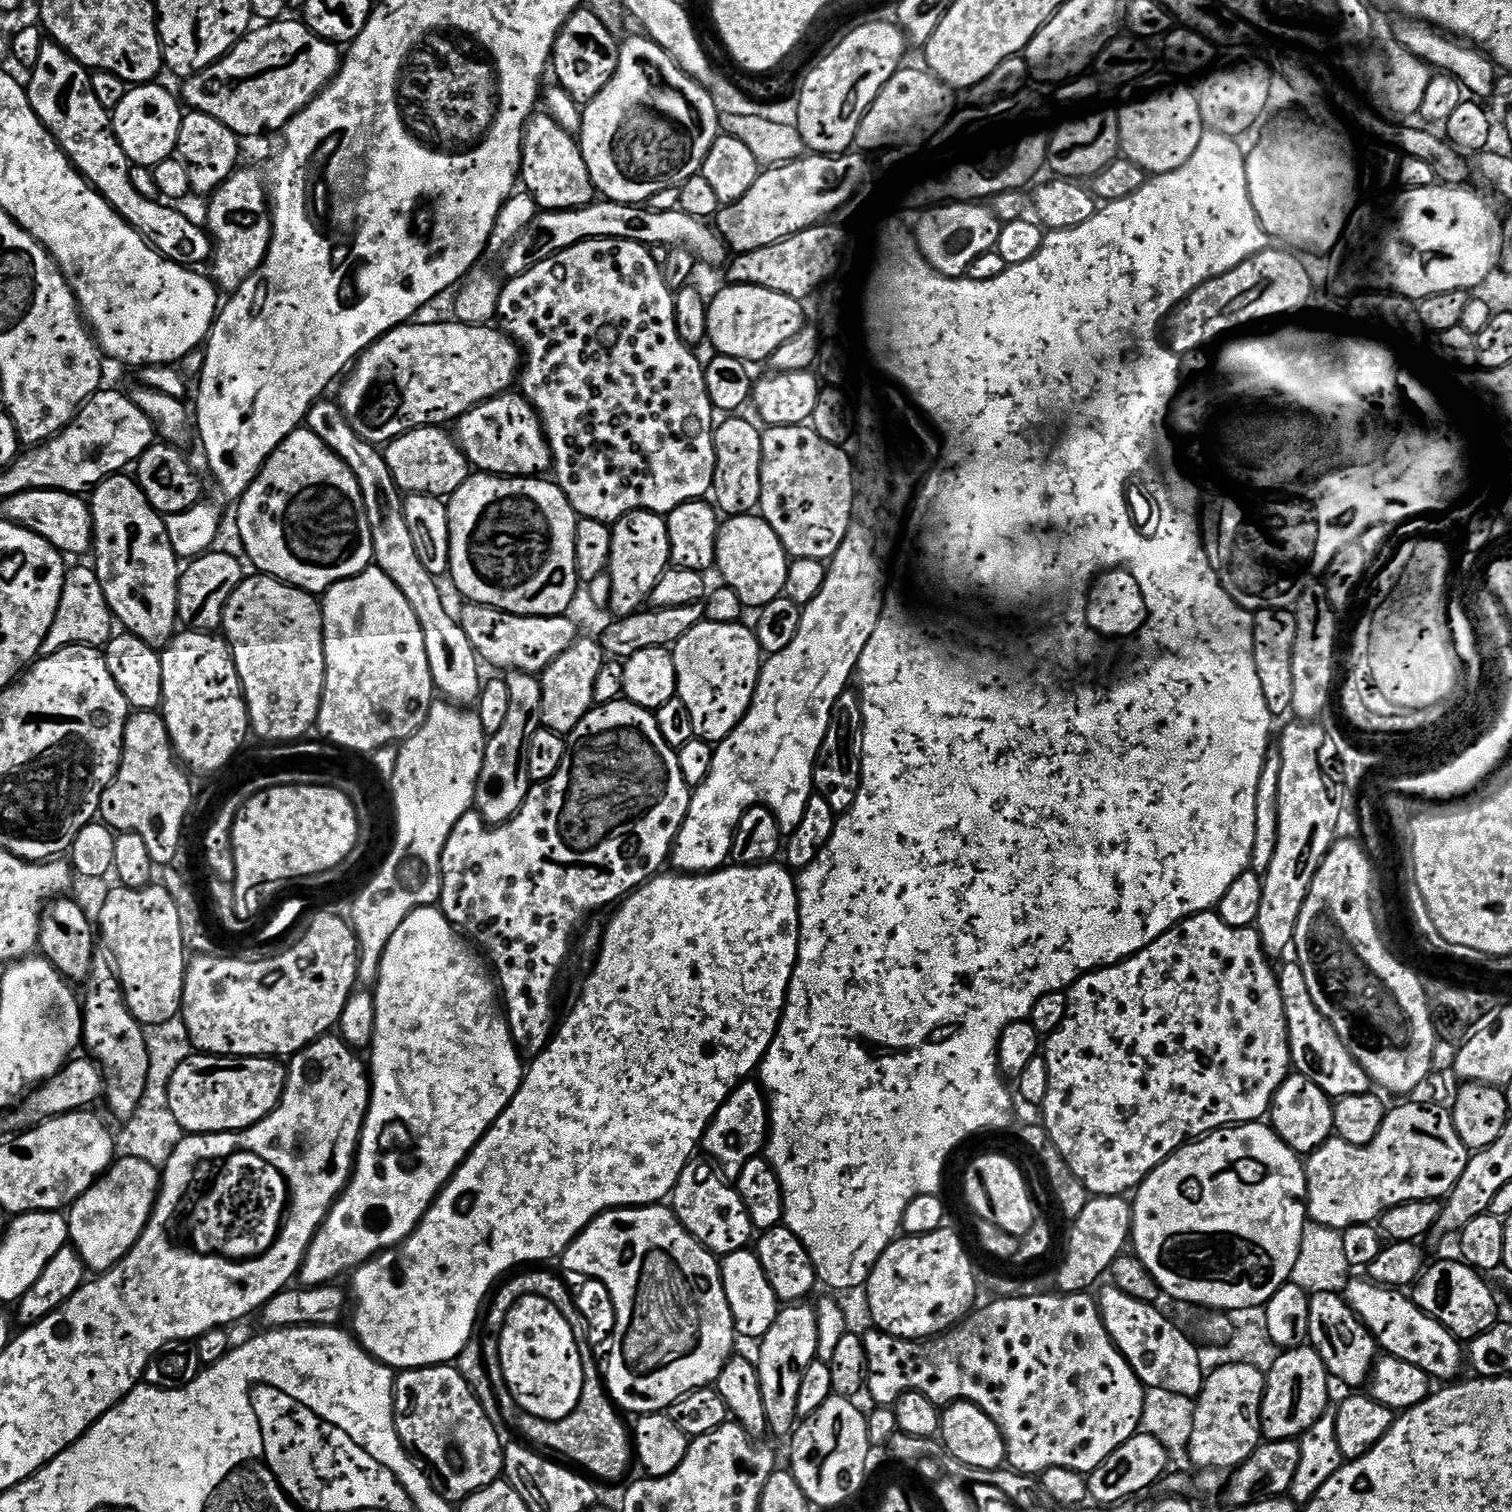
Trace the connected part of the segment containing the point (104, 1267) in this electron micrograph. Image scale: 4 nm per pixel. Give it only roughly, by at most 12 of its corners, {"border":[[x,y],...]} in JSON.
{"border":[[121,1156],[67,1209],[89,1273],[136,1245],[161,1169]]}

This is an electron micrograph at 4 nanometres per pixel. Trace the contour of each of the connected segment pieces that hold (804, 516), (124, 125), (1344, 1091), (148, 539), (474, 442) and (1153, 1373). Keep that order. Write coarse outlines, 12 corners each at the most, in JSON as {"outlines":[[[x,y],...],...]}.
{"outlines":[[[810,426],[762,435],[759,515],[793,561],[827,562],[854,460]],[[160,82],[127,89],[111,117],[129,164],[177,155],[185,113]],[[1305,965],[1278,972],[1293,1069],[1339,1098],[1366,1070],[1314,1006]],[[128,474],[90,492],[94,567],[115,623],[157,650],[181,561]],[[523,395],[482,402],[454,424],[469,465],[536,478],[552,468]],[[1098,1295],[1102,1322],[1145,1389],[1190,1399],[1201,1349],[1157,1305]]]}

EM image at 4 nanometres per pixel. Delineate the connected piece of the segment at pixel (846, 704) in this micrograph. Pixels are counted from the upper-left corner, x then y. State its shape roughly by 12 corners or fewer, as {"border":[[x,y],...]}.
{"border":[[843,692],[812,787],[843,814],[860,789],[860,697]]}

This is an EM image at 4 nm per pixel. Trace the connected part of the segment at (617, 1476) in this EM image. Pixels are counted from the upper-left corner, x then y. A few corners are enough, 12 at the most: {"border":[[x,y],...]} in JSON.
{"border":[[596,1356],[582,1398],[523,1439],[583,1470],[620,1480],[634,1460],[629,1425]]}

